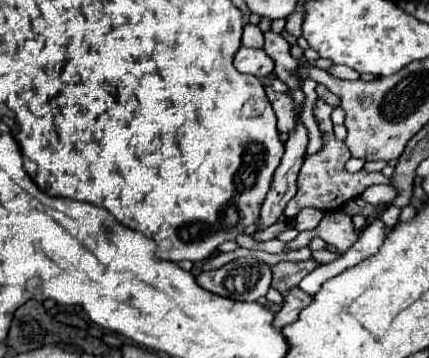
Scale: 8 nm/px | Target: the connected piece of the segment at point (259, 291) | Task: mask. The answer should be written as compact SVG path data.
M240 258L218 270L202 272L196 282L218 296L252 302L266 296L272 280L272 270L268 264L256 258Z

